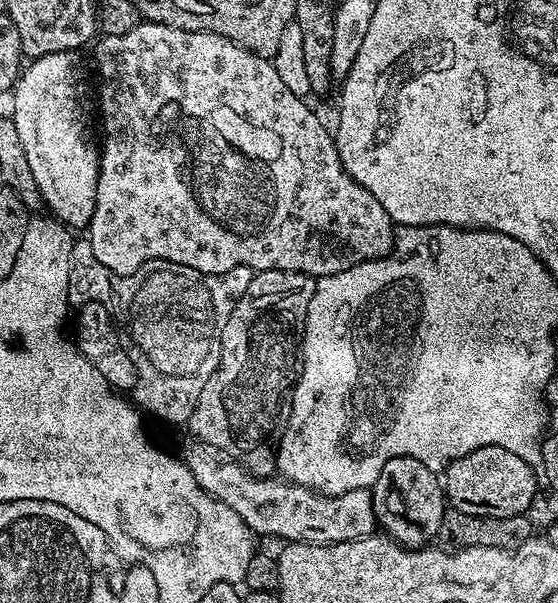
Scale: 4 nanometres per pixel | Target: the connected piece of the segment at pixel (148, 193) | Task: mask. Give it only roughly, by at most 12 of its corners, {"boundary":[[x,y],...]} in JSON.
{"boundary":[[99,37],[104,268],[317,280],[395,223],[271,59]]}

